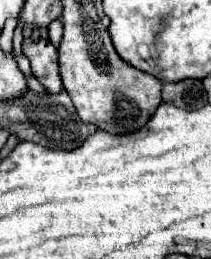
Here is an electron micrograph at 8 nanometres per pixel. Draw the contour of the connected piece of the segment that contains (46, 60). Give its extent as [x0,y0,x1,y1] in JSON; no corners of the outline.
[23,37,63,93]

